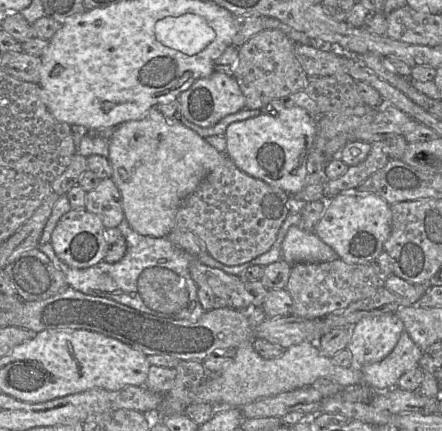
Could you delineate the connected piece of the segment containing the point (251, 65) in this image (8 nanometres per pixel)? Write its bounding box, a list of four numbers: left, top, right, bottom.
[235,30,309,109]

